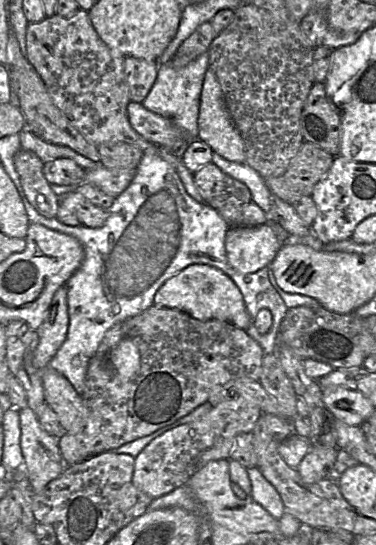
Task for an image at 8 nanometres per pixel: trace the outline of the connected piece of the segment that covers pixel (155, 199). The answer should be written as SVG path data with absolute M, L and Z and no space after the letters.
M159 153L143 154L131 184L114 199L112 206L106 210L107 219L99 228L81 224L78 226L65 225L57 217L42 216L26 198L22 198L22 200L31 223L73 236L81 242L84 248L82 264L65 284L69 311L67 335L48 364L68 379L79 394L84 391L90 360L97 353L105 333L114 325L125 323L153 306L158 289L168 279L193 264L207 264L228 275L241 291L246 310L252 319L262 309L266 308L271 311L273 323L266 333L260 334L254 327L247 328L247 330L250 336L260 344L265 355L275 352L279 342L281 322L289 309L269 278L271 269L265 267L254 273L242 274L230 265L225 249L226 233L230 226L222 218L219 210L206 203L196 201L187 193L173 163Z

